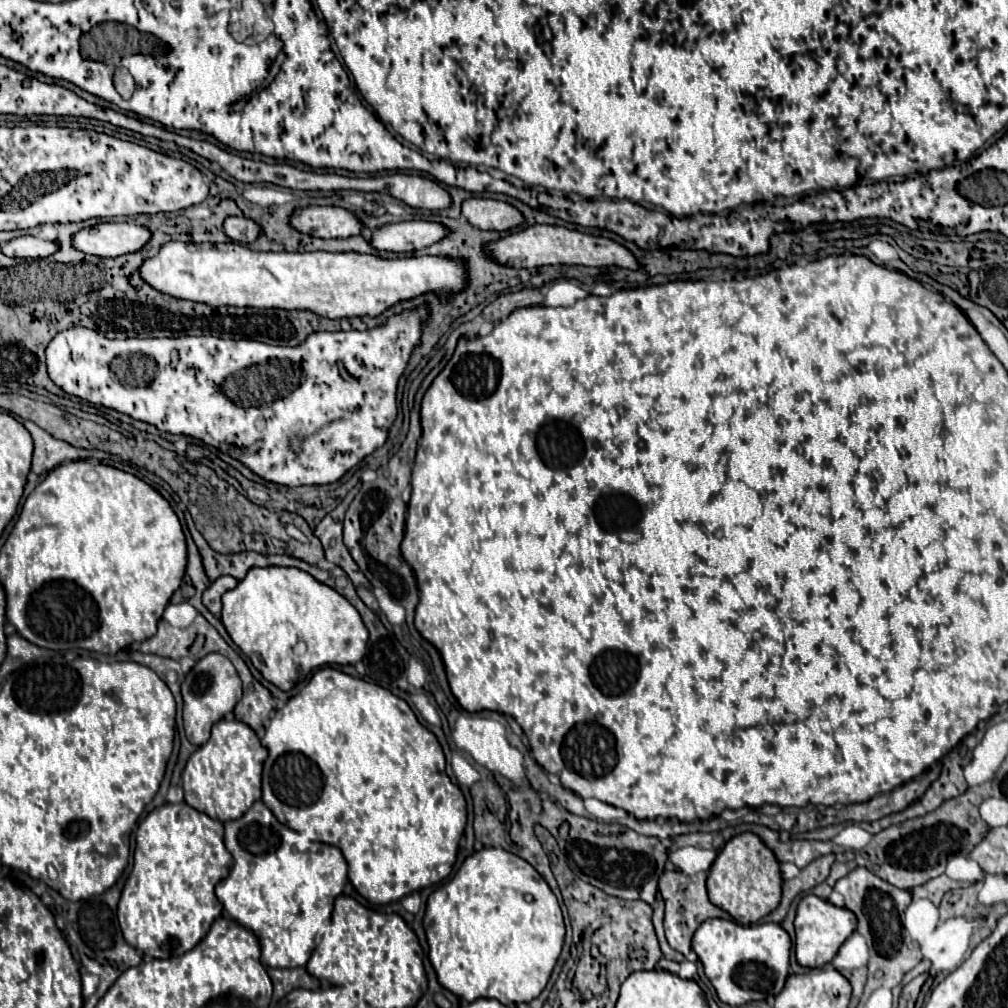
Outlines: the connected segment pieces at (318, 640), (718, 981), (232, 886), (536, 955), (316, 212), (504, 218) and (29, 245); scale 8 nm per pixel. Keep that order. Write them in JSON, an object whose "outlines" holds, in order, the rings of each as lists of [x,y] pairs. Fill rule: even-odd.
{"outlines":[[[[253,567],[235,589],[223,593],[221,621],[233,639],[233,643],[251,659],[255,669],[269,683],[283,691],[291,691],[299,681],[303,681],[313,669],[337,663],[353,665],[361,661],[367,653],[369,631],[365,629],[357,609],[339,595],[333,587],[317,581],[309,573],[293,567]]],[[[709,919],[695,931],[693,951],[699,955],[705,975],[715,987],[719,999],[731,1007],[779,995],[789,977],[791,937],[777,923],[757,923],[745,927],[727,919]]],[[[255,801],[243,817],[225,823],[225,847],[235,859],[229,877],[215,887],[225,911],[259,937],[265,967],[305,965],[321,939],[321,927],[331,919],[333,901],[343,893],[347,881],[341,849],[303,841],[279,823],[263,801]]],[[[487,847],[467,857],[453,879],[429,895],[423,925],[427,931],[429,959],[435,965],[439,983],[467,1001],[483,997],[497,999],[503,1005],[529,1003],[541,995],[565,939],[561,907],[545,879],[525,859],[499,847]],[[525,893],[533,895],[533,901],[525,901]]],[[[305,207],[297,213],[297,217],[293,217],[293,225],[297,225],[303,233],[323,239],[345,239],[365,233],[365,225],[359,217],[343,207]]],[[[473,197],[463,203],[463,215],[465,219],[479,227],[479,229],[493,229],[493,231],[509,231],[513,227],[519,227],[525,223],[525,217],[519,209],[505,201],[497,199],[481,199]]],[[[23,235],[9,241],[5,247],[1,247],[1,251],[9,257],[19,257],[19,259],[45,259],[49,255],[55,255],[59,251],[59,245],[55,241]]]]}

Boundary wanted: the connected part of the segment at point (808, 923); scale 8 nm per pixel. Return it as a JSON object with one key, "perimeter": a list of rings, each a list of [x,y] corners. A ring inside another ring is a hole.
{"perimeter":[[[807,895],[801,899],[797,917],[795,917],[795,955],[797,963],[803,967],[823,967],[827,965],[843,941],[855,931],[857,927],[857,917],[845,909],[845,907],[835,907],[833,903],[819,899],[817,895]]]}

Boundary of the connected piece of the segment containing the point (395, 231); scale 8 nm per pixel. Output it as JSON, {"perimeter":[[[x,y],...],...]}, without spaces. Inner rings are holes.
{"perimeter":[[[403,221],[387,227],[379,227],[371,235],[371,245],[385,251],[415,251],[425,249],[453,233],[451,227],[433,221]]]}

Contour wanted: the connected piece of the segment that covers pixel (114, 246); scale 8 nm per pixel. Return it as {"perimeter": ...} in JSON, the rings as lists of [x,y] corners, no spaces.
{"perimeter":[[[135,221],[123,223],[99,223],[89,229],[81,229],[73,237],[75,249],[99,257],[119,257],[125,253],[137,253],[151,239],[151,231]]]}

